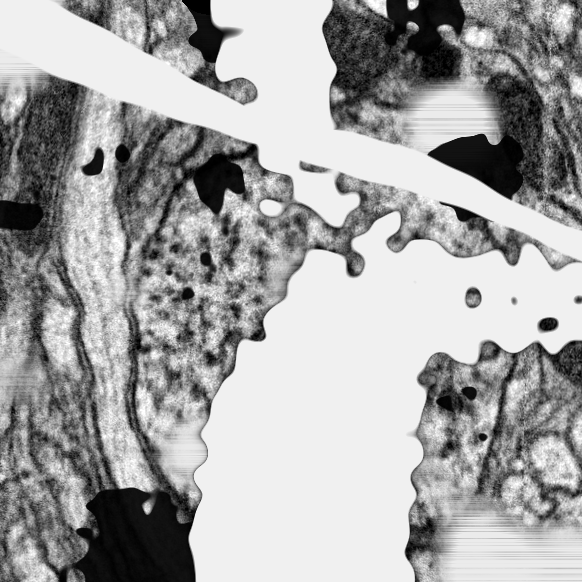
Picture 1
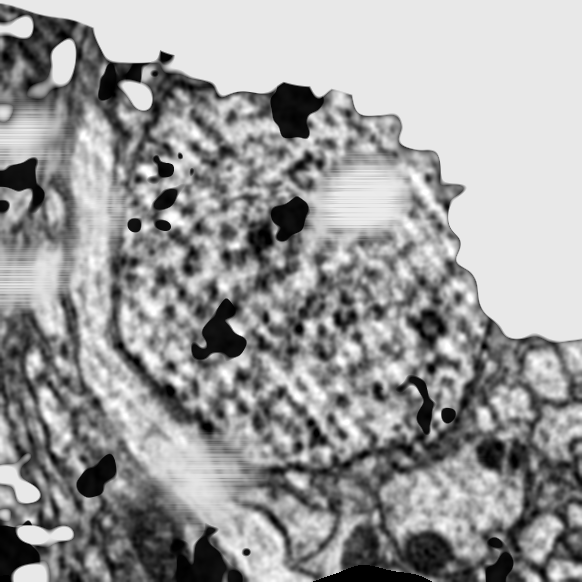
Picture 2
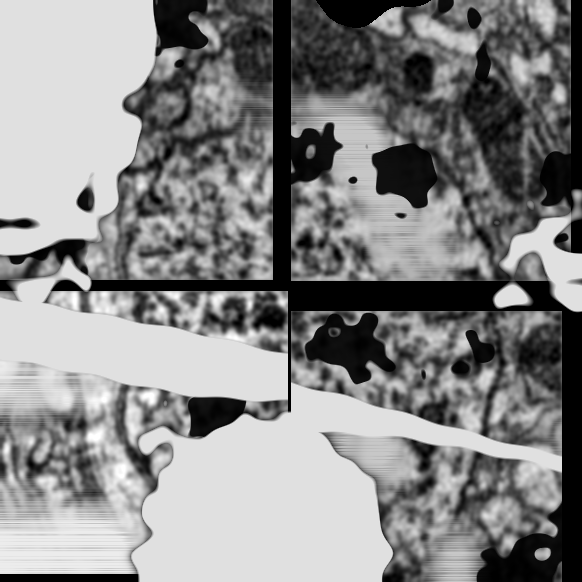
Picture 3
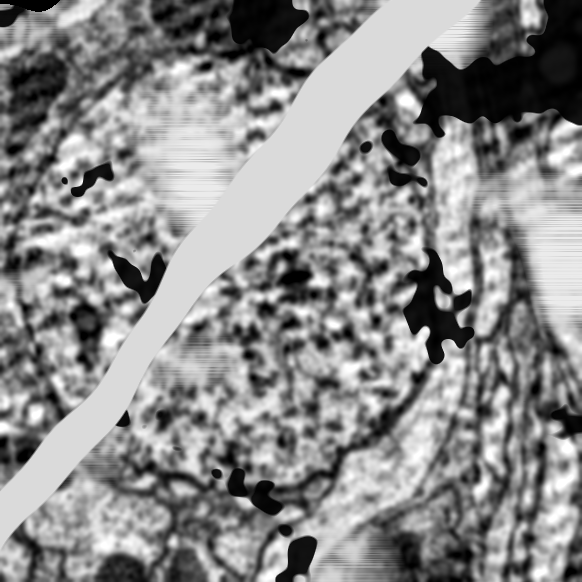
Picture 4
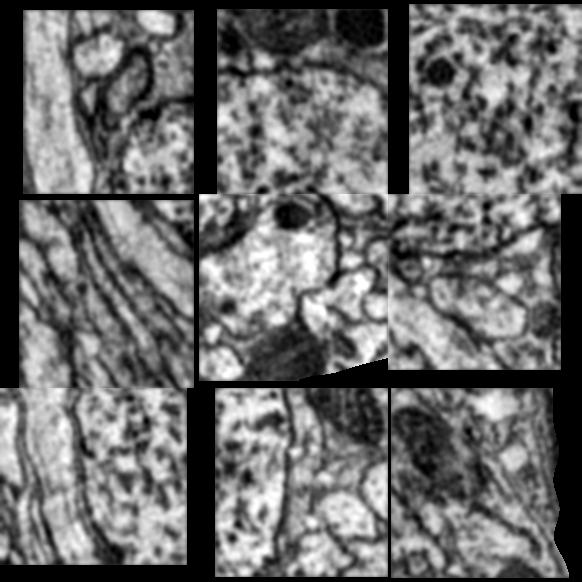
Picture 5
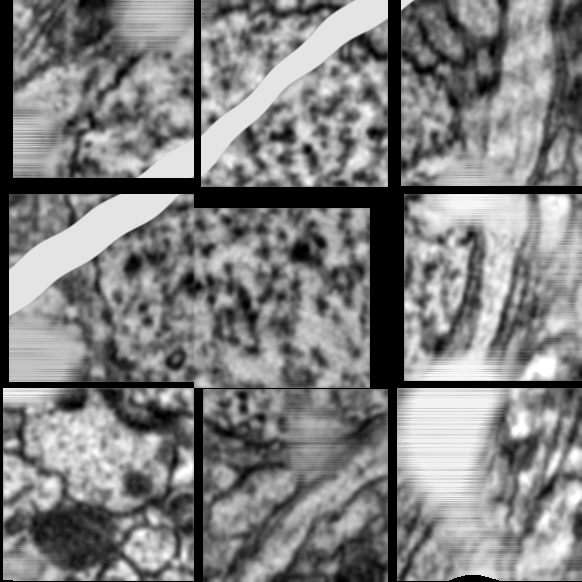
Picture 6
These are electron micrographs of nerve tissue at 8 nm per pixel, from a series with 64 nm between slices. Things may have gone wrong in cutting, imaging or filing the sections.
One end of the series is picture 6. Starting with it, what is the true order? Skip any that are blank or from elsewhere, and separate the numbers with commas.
6, 5, 1, 3, 4, 2

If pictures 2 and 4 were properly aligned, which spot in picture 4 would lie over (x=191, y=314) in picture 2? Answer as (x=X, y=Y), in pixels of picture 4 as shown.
(x=367, y=348)

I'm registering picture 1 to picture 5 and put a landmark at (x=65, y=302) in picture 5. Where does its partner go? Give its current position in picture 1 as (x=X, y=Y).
(x=69, y=549)

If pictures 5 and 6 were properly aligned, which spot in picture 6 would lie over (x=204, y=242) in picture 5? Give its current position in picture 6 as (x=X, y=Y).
(x=155, y=418)

